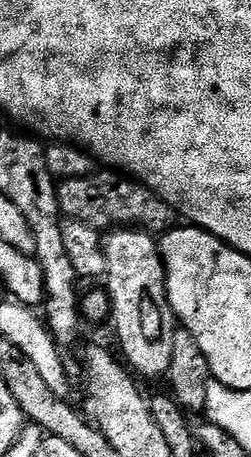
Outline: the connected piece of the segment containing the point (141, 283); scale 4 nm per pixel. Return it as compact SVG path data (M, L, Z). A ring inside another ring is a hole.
M117 227L104 238L104 243L107 271L103 278L103 285L109 295L111 322L113 321L114 327L117 328L117 341L121 344L120 356L124 364L138 378L164 378L169 372L171 363L171 339L175 328L175 318L165 290L165 261L161 258L158 238L144 229Z

